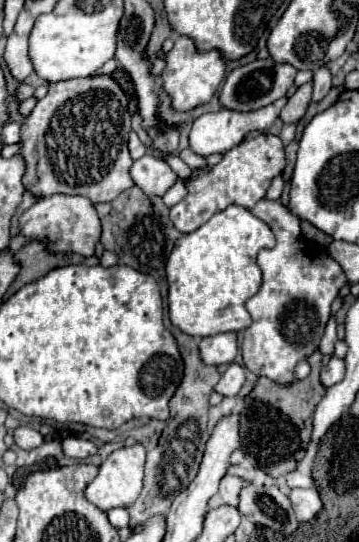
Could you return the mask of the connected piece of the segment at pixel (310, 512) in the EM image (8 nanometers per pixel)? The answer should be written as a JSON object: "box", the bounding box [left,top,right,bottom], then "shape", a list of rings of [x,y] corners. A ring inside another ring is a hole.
{"box":[290,489,322,523],"shape":[[[292,489],[290,501],[292,501],[298,523],[312,521],[322,509],[322,501],[316,489]]]}

